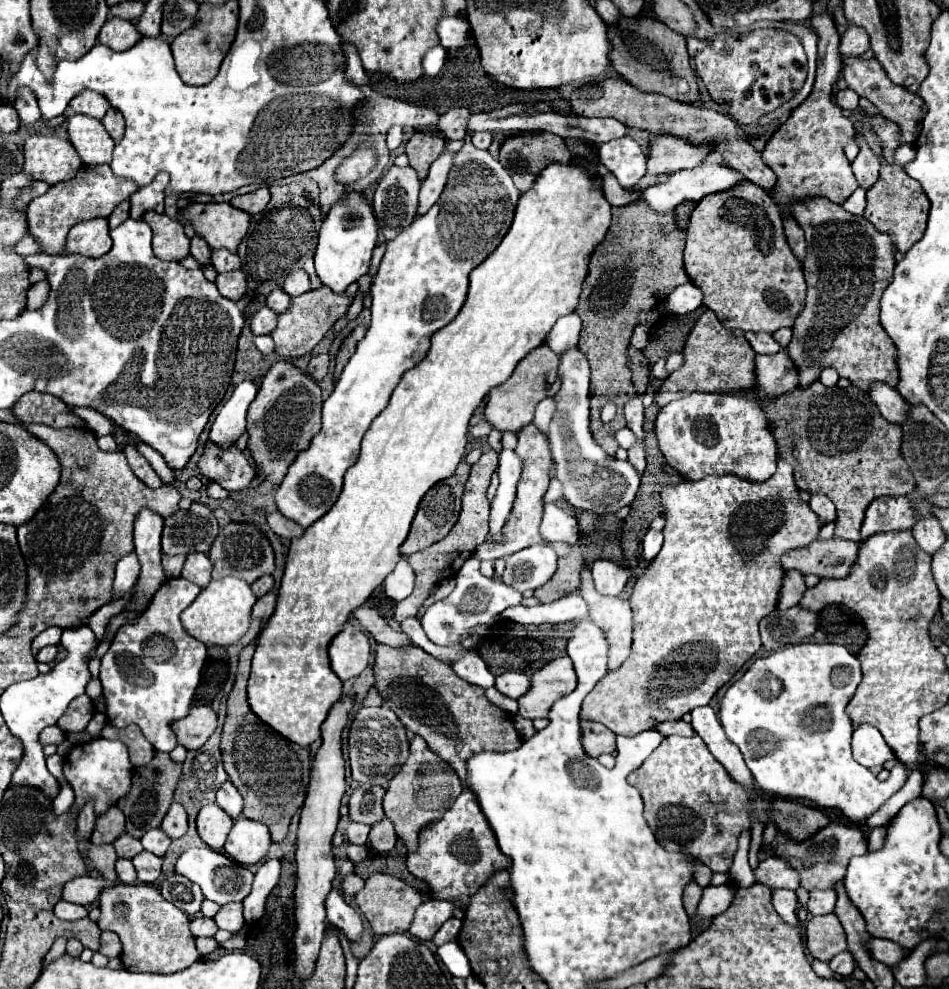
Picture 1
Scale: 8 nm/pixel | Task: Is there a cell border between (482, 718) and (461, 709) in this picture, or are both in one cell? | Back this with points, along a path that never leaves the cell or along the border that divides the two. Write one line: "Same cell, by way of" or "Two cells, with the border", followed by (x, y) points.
Same cell, by way of (476, 719)

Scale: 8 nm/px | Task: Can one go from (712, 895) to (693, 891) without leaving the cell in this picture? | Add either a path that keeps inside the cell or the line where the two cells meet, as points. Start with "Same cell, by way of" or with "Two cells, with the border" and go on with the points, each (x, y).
Two cells, with the border (690, 917), (693, 917), (695, 915), (697, 906), (701, 901), (701, 896), (704, 889)

